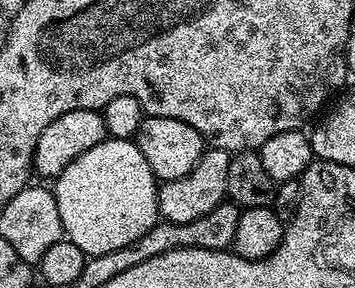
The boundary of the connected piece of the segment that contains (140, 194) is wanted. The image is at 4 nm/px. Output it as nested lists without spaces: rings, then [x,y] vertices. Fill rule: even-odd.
[[[108,139],[97,143],[97,147],[89,147],[85,155],[73,159],[73,163],[69,163],[69,167],[54,178],[53,192],[57,199],[57,211],[61,211],[66,240],[77,243],[77,247],[81,247],[88,257],[117,251],[117,247],[125,247],[141,239],[141,235],[149,232],[160,220],[157,178],[149,163],[145,163],[145,155],[141,155],[131,139]]]

